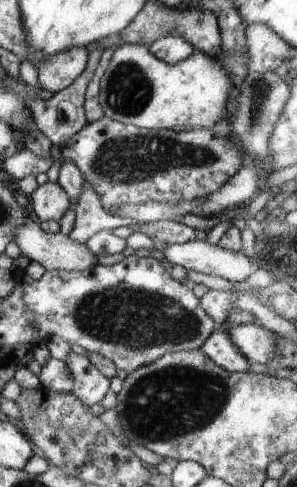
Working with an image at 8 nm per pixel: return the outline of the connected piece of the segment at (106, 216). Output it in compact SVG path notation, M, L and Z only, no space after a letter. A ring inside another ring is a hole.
M82 174L82 189L75 205L76 224L68 236L79 243L87 243L89 238L102 231L138 224L137 220L115 218L103 209L99 194Z

